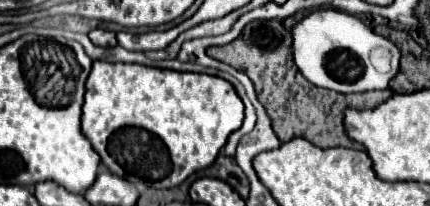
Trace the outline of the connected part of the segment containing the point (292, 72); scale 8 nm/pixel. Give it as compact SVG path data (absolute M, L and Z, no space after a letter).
M257 20L251 22L241 36L227 44L227 46L213 46L207 50L211 58L217 58L237 70L243 70L255 84L255 92L259 102L263 102L275 134L281 138L281 142L289 142L291 138L305 138L311 144L319 148L335 148L335 146L351 146L359 148L361 144L351 140L343 126L343 110L355 108L355 110L369 110L377 104L391 98L391 90L383 92L367 92L367 94L335 94L333 90L323 90L317 86L311 86L307 78L299 72L299 68L293 62L291 52L291 32L285 30L285 26L279 20Z

